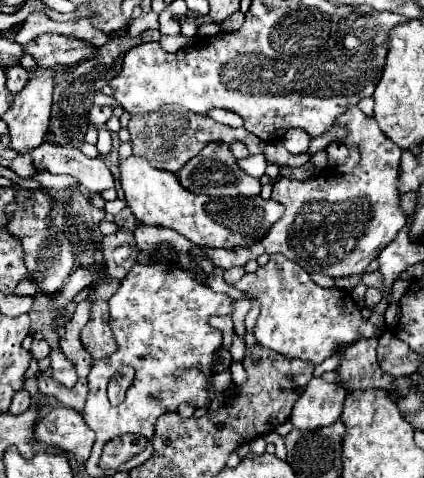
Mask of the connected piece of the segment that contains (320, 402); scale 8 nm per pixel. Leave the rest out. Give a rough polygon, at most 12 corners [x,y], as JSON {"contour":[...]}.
{"contour":[[314,377],[292,409],[304,431],[332,425],[344,405],[340,387]]}

